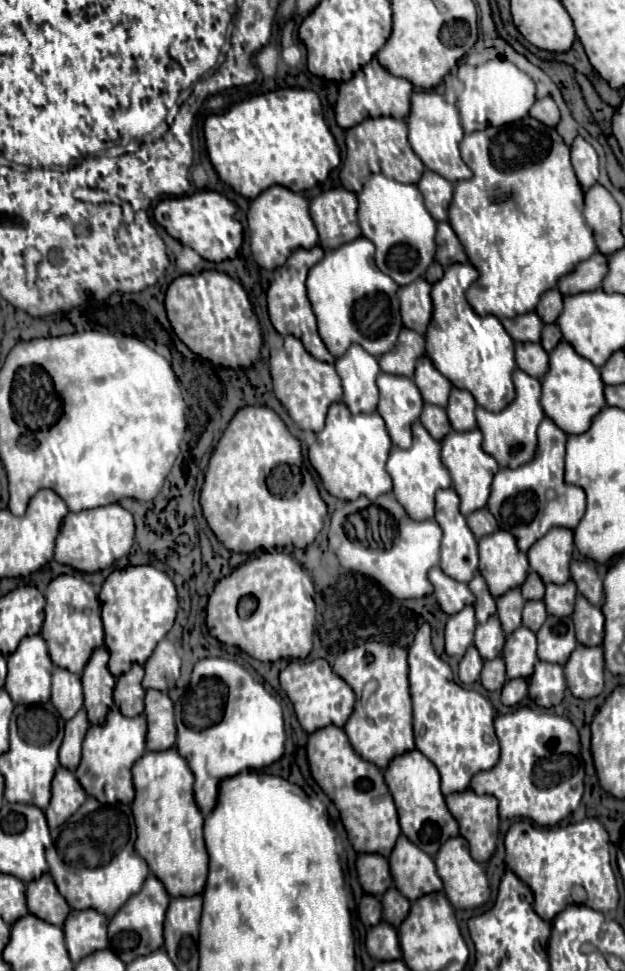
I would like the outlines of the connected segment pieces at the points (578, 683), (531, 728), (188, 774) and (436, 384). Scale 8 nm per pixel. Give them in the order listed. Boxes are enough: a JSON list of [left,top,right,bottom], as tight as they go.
[[565,644,603,700],[471,708,585,826],[133,748,207,896],[413,356,451,408]]

